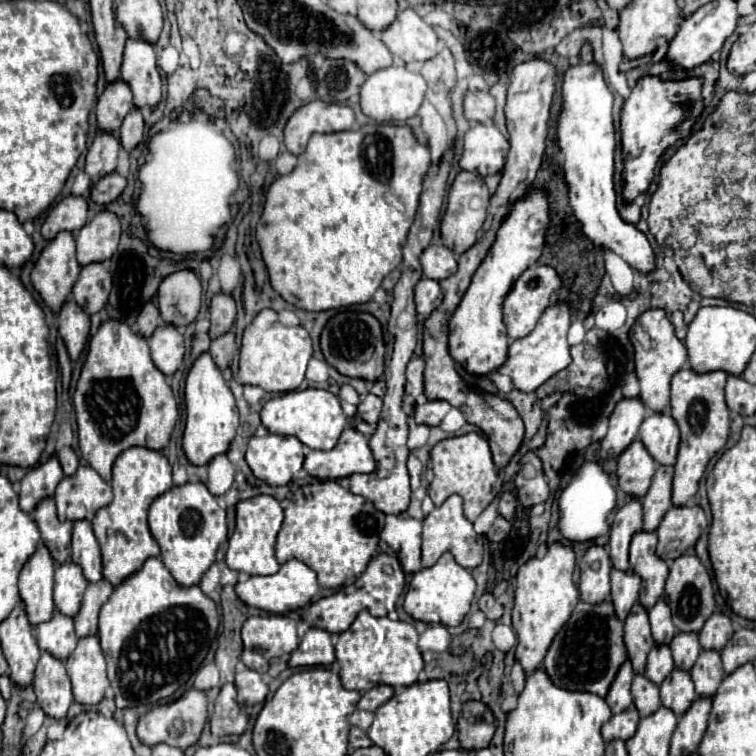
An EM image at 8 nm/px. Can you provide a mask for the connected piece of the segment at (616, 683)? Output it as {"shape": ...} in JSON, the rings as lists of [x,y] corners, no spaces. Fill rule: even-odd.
{"shape":[[[627,660],[619,674],[615,676],[611,690],[607,694],[607,704],[611,706],[613,714],[619,714],[619,710],[627,710],[627,706],[633,706],[633,696],[631,696],[631,682],[633,682],[633,668],[631,662]]]}

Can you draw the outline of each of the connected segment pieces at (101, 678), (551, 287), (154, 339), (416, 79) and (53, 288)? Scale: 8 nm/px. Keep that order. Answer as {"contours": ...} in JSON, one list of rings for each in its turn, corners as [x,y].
{"contours":[[[[97,636],[81,638],[75,652],[65,662],[67,674],[73,686],[73,698],[77,704],[95,706],[103,700],[105,690],[109,688],[105,672],[105,656],[99,646]]],[[[535,264],[535,266],[529,266],[521,276],[519,280],[513,284],[511,292],[507,294],[505,298],[505,304],[503,304],[503,322],[507,326],[507,334],[511,340],[517,340],[517,338],[523,338],[527,336],[537,320],[541,318],[541,314],[547,310],[547,306],[551,304],[551,296],[553,292],[557,292],[559,288],[563,286],[563,280],[561,276],[551,268],[551,266],[541,266],[541,264]]],[[[173,324],[159,326],[149,338],[149,350],[155,366],[165,374],[175,374],[183,362],[183,336]]],[[[389,66],[371,74],[361,86],[361,110],[379,124],[381,122],[399,124],[417,114],[425,98],[425,90],[427,90],[427,82],[423,80],[421,74],[409,72],[405,66]]],[[[59,232],[47,242],[33,272],[31,284],[41,294],[43,304],[59,314],[63,302],[69,300],[81,266],[75,258],[75,238],[71,232]]]]}

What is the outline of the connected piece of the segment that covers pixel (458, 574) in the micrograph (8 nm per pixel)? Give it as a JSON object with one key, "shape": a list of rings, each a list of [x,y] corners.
{"shape":[[[445,552],[435,566],[423,568],[413,574],[409,582],[409,590],[405,594],[403,608],[409,616],[429,624],[443,624],[443,626],[459,626],[465,614],[471,608],[471,600],[475,594],[475,580],[471,572],[455,562],[455,558]]]}

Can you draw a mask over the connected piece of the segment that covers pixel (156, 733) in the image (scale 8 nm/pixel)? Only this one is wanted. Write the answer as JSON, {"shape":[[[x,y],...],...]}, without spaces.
{"shape":[[[191,688],[173,704],[159,704],[147,714],[143,714],[137,724],[137,738],[145,746],[155,746],[163,742],[163,744],[187,750],[199,740],[205,722],[207,722],[207,696],[205,692]]]}

